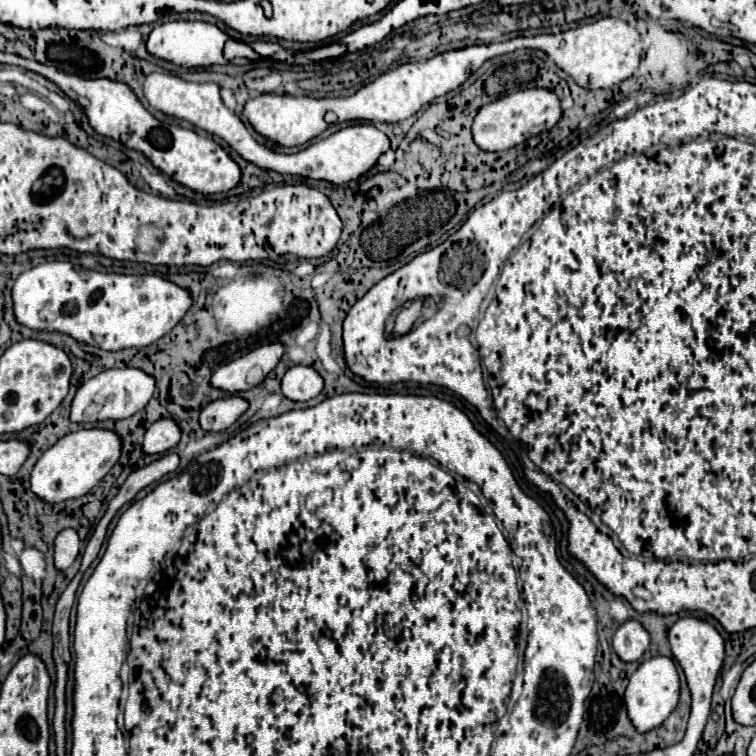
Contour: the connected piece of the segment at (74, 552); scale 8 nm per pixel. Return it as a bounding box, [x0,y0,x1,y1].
[54,528,80,570]

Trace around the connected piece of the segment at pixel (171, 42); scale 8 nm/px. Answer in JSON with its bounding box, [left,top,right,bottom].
[146,20,228,68]

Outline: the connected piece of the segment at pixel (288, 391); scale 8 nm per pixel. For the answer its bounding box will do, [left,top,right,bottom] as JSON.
[282,366,324,402]

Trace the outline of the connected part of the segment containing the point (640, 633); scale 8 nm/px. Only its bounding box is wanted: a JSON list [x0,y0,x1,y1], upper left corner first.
[612,620,648,662]

